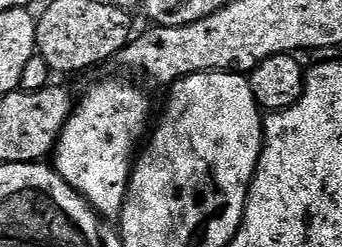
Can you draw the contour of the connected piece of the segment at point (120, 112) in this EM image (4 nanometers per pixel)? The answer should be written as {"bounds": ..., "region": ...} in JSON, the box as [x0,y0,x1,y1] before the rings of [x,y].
{"bounds":[52,81,150,218],"region":[[[98,81],[83,95],[82,101],[80,97],[66,120],[54,147],[52,167],[95,213],[103,218],[121,218],[126,190],[130,187],[132,158],[147,136],[149,121],[150,101],[144,90],[137,89],[130,81]]]}

